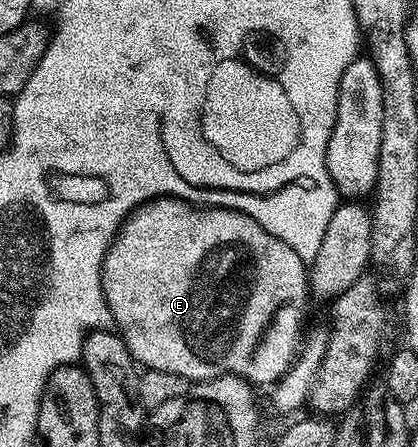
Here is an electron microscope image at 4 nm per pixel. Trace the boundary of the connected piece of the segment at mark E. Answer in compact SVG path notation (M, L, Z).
M159 196L149 202L143 202L141 206L137 207L118 227L118 232L114 236L114 241L111 242L109 248L106 249L106 254L102 260L101 270L101 284L102 295L105 298L105 305L110 310L110 318L112 322L115 322L117 333L125 340L126 346L130 349L130 354L134 358L135 363L139 367L148 370L159 370L160 372L172 372L176 376L184 376L188 380L205 380L208 378L216 378L223 374L229 374L236 368L242 368L242 356L248 356L252 358L254 356L254 349L256 348L257 341L262 336L267 323L269 323L271 317L275 312L283 307L301 307L303 305L302 300L305 296L308 296L308 266L307 263L300 260L300 256L296 256L296 252L292 252L292 248L288 248L288 244L284 244L284 240L280 240L276 236L272 236L268 232L264 232L264 228L260 228L260 224L256 220L252 220L246 214L243 214L241 210L227 210L225 208L199 208L197 205L191 204L181 198L175 198L173 196Z

